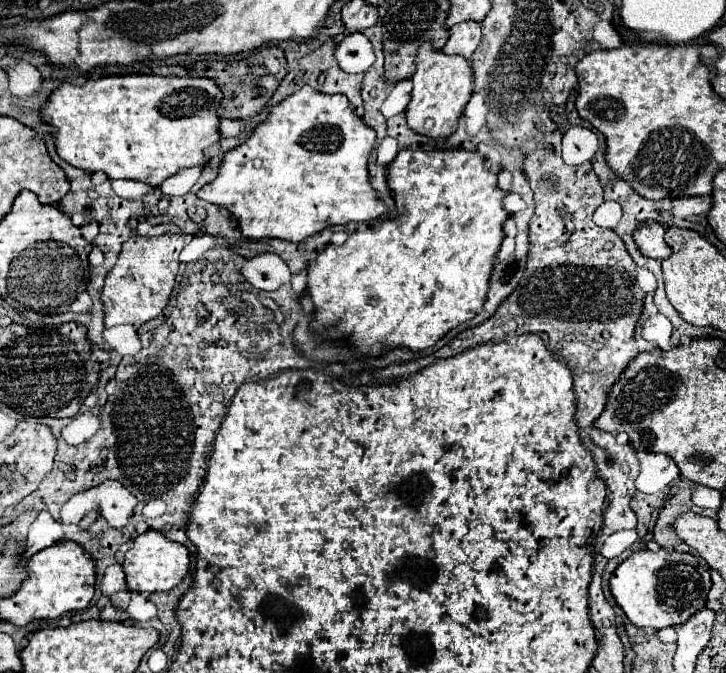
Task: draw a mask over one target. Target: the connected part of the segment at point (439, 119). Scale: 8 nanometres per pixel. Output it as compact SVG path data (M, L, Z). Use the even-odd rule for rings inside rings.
M422 45L416 53L416 73L412 75L412 99L406 107L408 127L414 133L426 135L430 139L448 139L458 125L464 105L472 95L472 69L464 57L450 57L442 51Z

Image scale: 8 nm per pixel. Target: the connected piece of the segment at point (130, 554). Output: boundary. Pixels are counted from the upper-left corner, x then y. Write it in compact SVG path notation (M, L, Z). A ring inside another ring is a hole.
M146 531L134 539L134 547L126 551L124 573L130 591L138 593L156 593L156 591L170 591L174 589L184 575L188 573L190 553L184 545L166 539L160 531Z

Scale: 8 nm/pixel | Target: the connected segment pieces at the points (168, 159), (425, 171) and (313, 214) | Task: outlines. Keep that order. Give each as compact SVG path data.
M114 75L96 81L86 81L84 85L62 83L54 89L48 101L40 107L40 117L50 125L56 139L58 155L86 173L104 171L108 179L132 179L158 187L178 169L204 165L204 149L220 139L216 117L218 103L222 101L222 91L212 79L198 77L158 77L158 75Z
M462 147L458 149L448 149L448 151L410 151L404 149L396 155L394 161L410 161L410 163L390 163L388 165L388 187L392 191L394 201L398 201L398 213L390 219L384 219L380 225L372 225L366 231L354 231L344 245L334 247L326 245L318 257L308 263L308 297L314 303L314 319L310 321L310 329L314 333L328 333L332 339L338 339L346 335L348 343L352 347L360 347L362 355L368 357L380 357L386 349L412 349L412 351L422 351L432 347L438 339L442 339L450 329L458 327L464 321L470 321L474 315L482 311L486 293L488 293L488 283L490 283L490 273L492 273L492 259L504 239L502 223L508 219L508 213L502 209L502 199L506 197L506 191L496 189L496 173L490 173L484 169L484 157L478 151L464 151Z
M302 87L274 105L266 121L242 145L224 155L216 179L206 183L196 195L230 211L238 221L242 237L252 241L264 237L302 241L332 225L378 219L386 211L386 205L376 199L366 171L366 159L374 141L376 133L354 115L346 97L322 95L310 87Z

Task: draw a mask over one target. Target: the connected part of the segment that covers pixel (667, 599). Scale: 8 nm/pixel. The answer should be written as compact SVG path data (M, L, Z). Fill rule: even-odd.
M650 549L634 551L610 577L610 591L626 617L636 627L650 627L654 631L690 619L706 605L710 587L710 569L698 557L668 549L656 553Z

